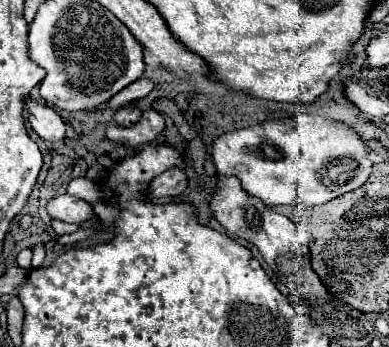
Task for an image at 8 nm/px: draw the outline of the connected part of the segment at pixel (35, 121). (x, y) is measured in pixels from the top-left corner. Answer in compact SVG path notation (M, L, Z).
M31 95L25 97L25 109L29 113L31 127L41 139L53 143L65 137L65 123L55 109L47 107L43 101L31 99Z

